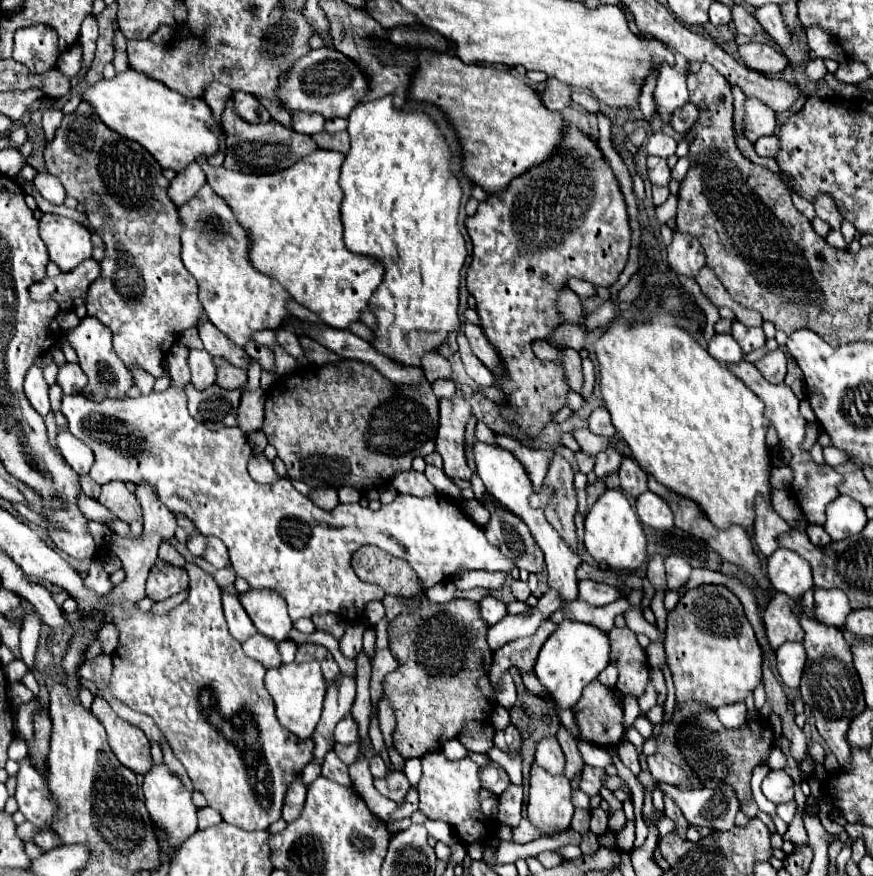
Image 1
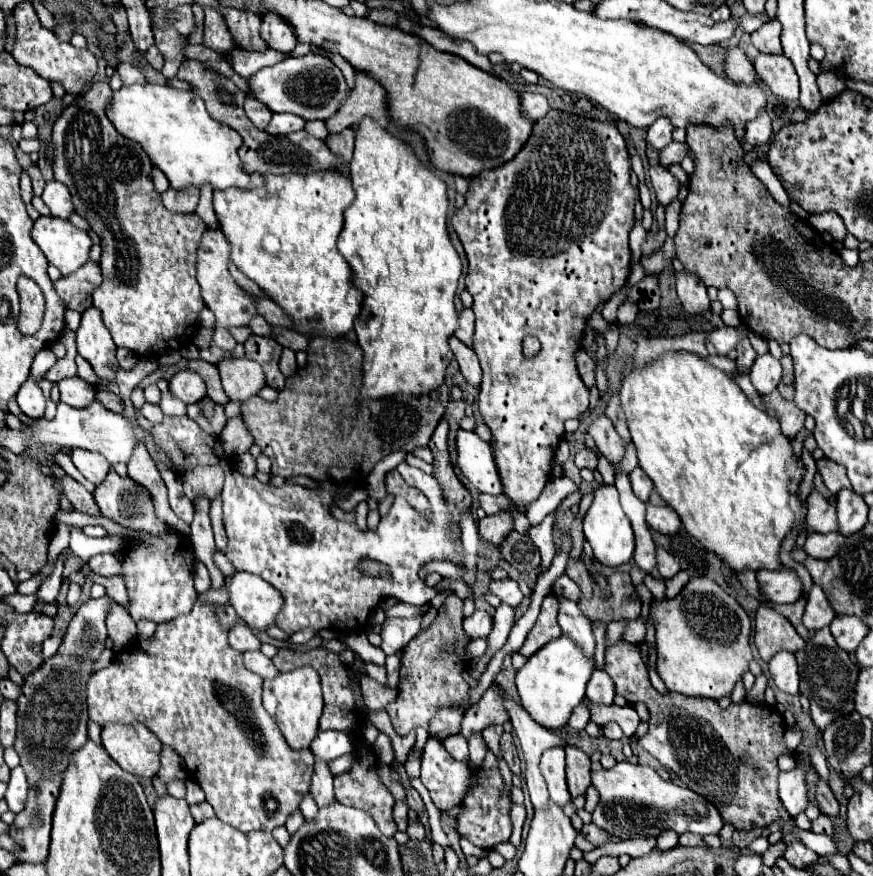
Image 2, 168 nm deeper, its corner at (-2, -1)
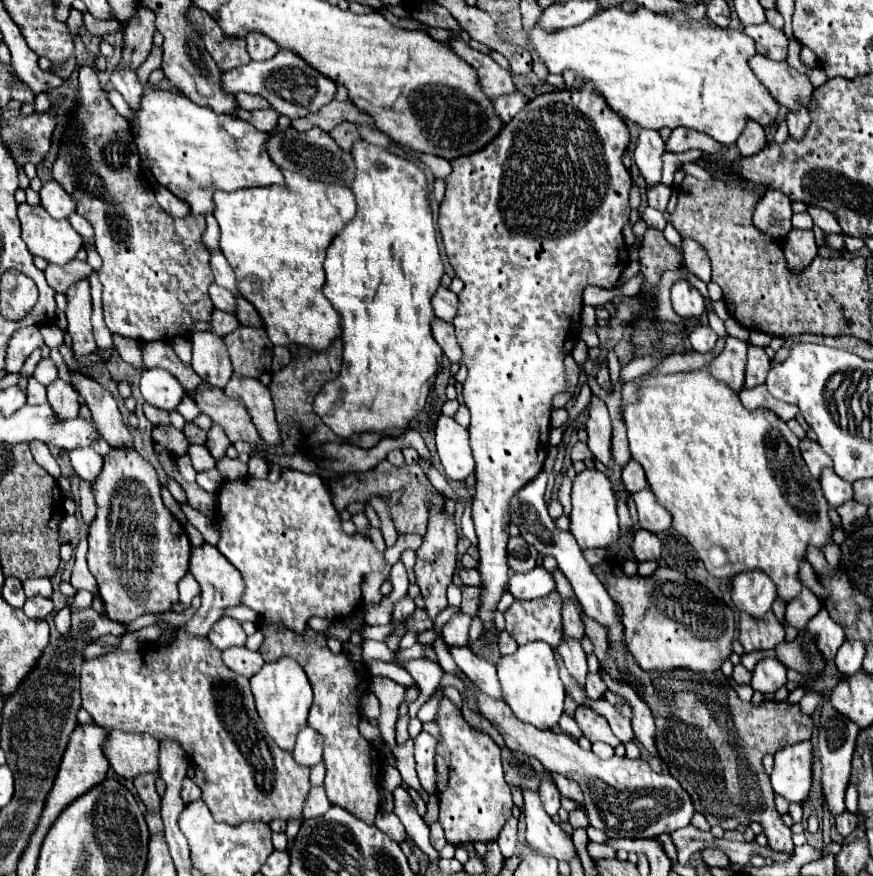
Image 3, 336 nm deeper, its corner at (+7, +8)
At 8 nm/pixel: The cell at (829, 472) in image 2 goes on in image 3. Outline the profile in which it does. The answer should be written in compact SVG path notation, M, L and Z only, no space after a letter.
M808 437L800 439L800 451L802 451L802 457L810 469L810 473L818 479L820 477L820 471L822 467L832 467L830 463L830 457L822 451L822 447L816 443L816 441L810 441Z

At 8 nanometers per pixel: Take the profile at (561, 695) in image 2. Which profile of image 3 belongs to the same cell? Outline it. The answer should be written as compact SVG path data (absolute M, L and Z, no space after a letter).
M540 641L526 643L518 647L516 653L504 655L496 669L502 687L502 699L520 721L530 723L536 729L552 729L558 725L558 719L564 711L564 685L558 677L554 649L550 645Z

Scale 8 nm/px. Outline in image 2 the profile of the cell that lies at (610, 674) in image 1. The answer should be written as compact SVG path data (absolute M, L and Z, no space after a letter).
M595 670L587 682L587 700L595 706L611 706L615 696L615 684L605 670Z

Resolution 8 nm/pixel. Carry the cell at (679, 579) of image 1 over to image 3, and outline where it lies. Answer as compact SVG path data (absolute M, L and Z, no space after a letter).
M646 529L636 531L634 541L632 541L632 553L634 553L634 559L636 561L658 559L660 557L660 551L662 551L660 539L654 533L650 533Z

